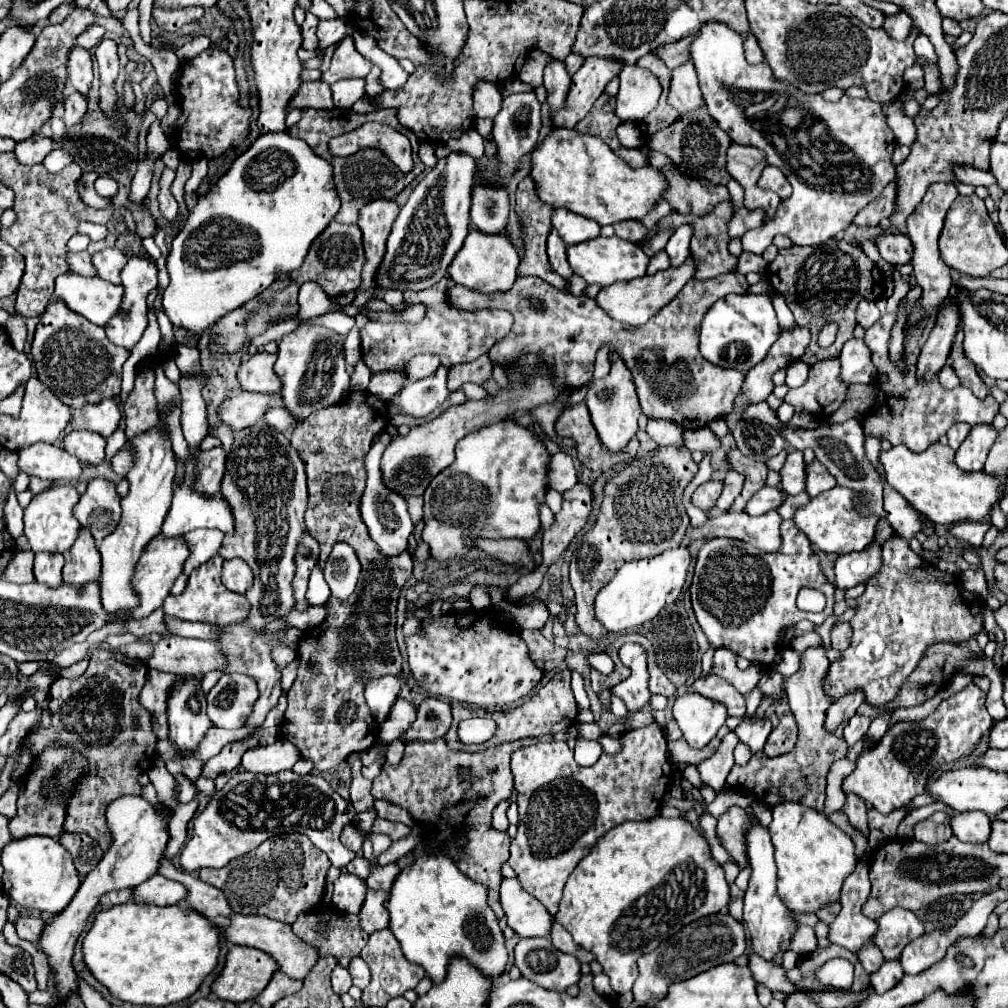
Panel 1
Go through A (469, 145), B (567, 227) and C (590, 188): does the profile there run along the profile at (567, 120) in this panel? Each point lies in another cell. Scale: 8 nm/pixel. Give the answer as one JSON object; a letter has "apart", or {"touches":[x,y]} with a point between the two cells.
{"A":"apart","B":"apart","C":{"touches":[564,126]}}

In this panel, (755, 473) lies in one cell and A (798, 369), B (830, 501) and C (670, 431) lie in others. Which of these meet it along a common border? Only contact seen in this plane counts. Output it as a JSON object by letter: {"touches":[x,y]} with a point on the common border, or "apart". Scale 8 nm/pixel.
{"A":"apart","B":"apart","C":"apart"}

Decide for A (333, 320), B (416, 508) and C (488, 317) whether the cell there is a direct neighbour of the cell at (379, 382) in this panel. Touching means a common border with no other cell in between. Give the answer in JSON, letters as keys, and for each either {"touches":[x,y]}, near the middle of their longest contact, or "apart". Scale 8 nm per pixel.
{"A":"apart","B":"apart","C":{"touches":[387,371]}}

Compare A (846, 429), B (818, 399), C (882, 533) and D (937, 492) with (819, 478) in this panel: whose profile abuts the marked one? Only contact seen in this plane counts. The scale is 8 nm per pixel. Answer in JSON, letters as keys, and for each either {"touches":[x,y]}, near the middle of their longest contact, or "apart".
{"A":{"touches":[828,470]},"B":"apart","C":"apart","D":"apart"}

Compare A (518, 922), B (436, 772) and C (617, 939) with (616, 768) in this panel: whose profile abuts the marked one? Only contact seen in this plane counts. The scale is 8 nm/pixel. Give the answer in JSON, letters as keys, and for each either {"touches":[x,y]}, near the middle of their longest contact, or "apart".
{"A":{"touches":[534,896]},"B":{"touches":[510,767]},"C":{"touches":[592,848]}}

